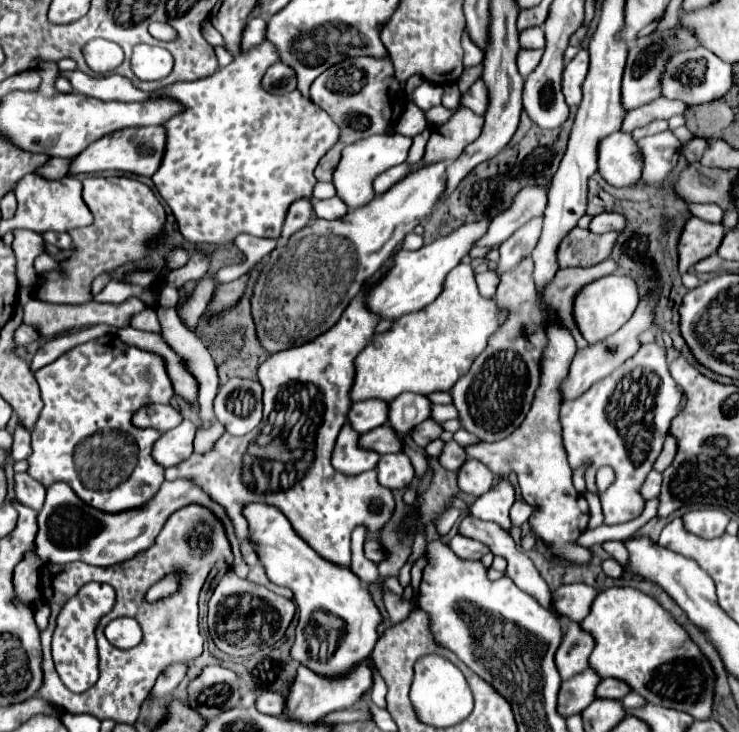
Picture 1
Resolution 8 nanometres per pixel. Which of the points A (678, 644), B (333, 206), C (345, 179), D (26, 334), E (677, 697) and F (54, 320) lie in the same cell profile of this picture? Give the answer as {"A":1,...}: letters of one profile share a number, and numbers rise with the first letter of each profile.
{"A":1,"B":2,"C":3,"D":4,"E":1,"F":5}

